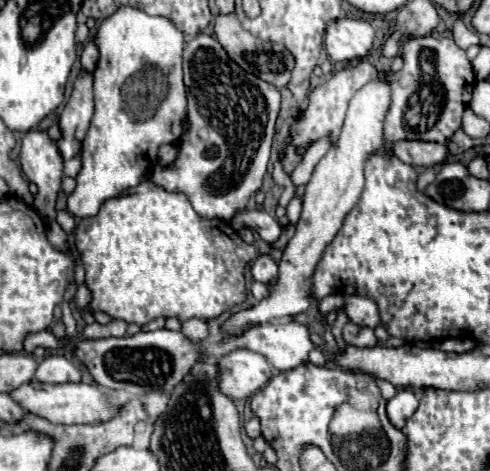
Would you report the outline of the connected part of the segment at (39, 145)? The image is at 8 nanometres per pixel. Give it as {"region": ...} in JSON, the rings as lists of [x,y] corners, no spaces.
{"region":[[[28,131],[26,137],[22,139],[20,163],[22,163],[22,171],[26,173],[26,179],[34,181],[38,185],[38,195],[34,197],[34,207],[48,225],[48,240],[54,247],[60,247],[62,251],[69,251],[68,235],[56,221],[56,197],[58,197],[60,185],[62,185],[62,155],[60,155],[56,141],[52,141],[46,131]]]}

